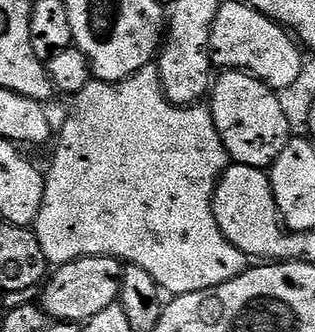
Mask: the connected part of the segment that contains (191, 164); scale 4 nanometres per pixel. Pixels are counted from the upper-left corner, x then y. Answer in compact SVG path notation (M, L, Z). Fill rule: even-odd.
M154 64L124 81L92 79L74 101L75 110L68 115L63 130L58 130L55 154L51 166L45 169L45 199L33 226L52 266L82 257L115 257L149 271L167 295L221 287L221 283L237 279L249 268L249 258L237 251L217 227L215 188L227 170L229 158L210 108L202 104L174 105L163 94Z

